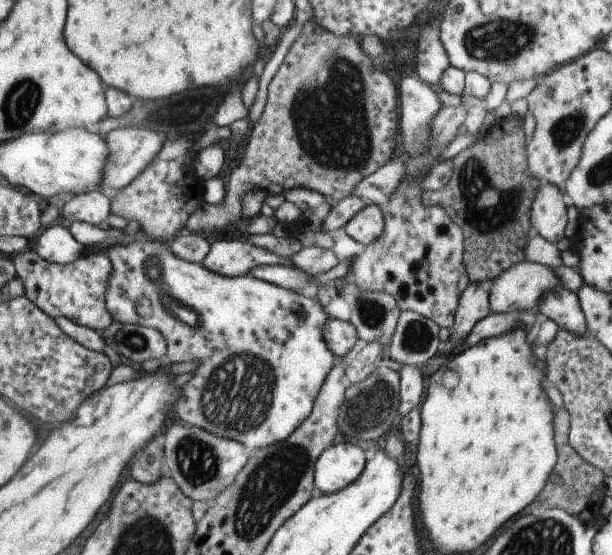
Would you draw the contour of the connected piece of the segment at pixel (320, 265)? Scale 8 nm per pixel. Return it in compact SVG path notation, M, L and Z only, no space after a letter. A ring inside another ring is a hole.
M319 247L300 248L296 253L284 257L296 268L305 271L312 276L320 275L336 267L338 261L331 250L320 249Z

